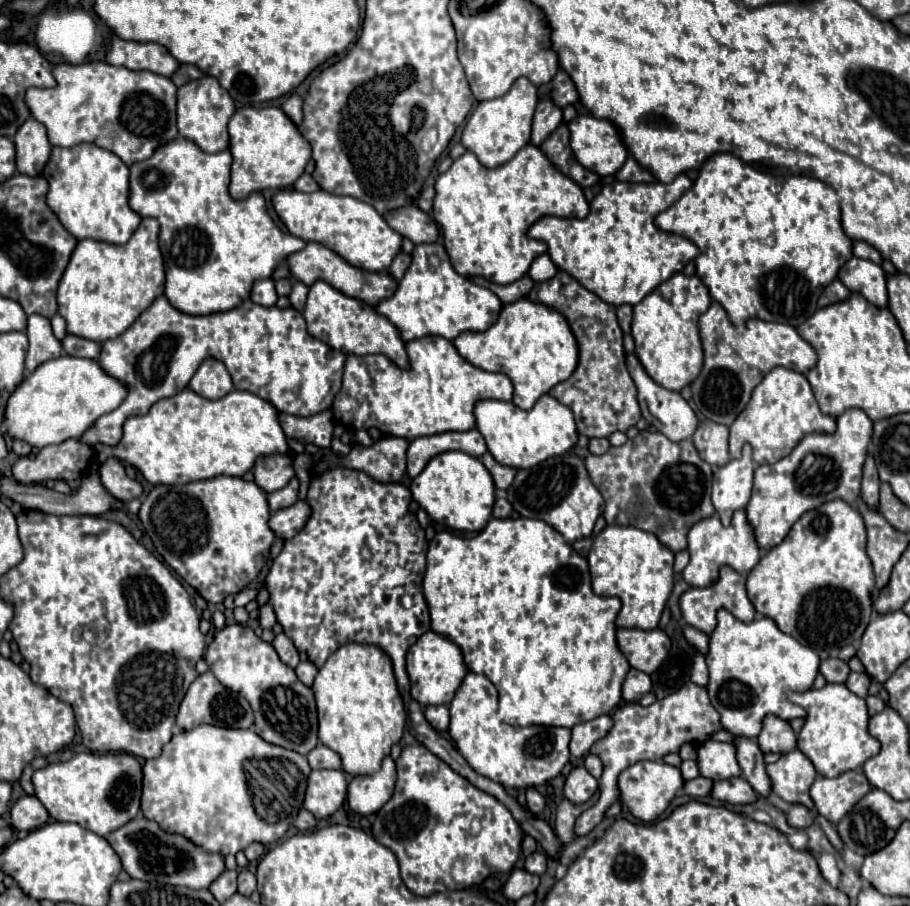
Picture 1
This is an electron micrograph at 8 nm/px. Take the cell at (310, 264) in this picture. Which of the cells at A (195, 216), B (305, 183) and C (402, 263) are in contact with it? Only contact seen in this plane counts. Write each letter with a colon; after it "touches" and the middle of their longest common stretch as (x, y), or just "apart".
A: touches (296, 252)
B: apart
C: touches (392, 276)

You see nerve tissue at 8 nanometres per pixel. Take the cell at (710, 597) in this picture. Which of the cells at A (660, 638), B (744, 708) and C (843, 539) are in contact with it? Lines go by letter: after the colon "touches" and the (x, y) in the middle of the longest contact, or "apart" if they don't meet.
A: apart
B: touches (733, 615)
C: touches (749, 598)

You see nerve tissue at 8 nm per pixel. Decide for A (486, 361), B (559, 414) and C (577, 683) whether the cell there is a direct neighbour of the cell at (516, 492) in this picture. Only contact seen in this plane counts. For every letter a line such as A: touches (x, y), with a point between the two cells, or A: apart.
A: apart
B: touches (544, 460)
C: touches (550, 526)

